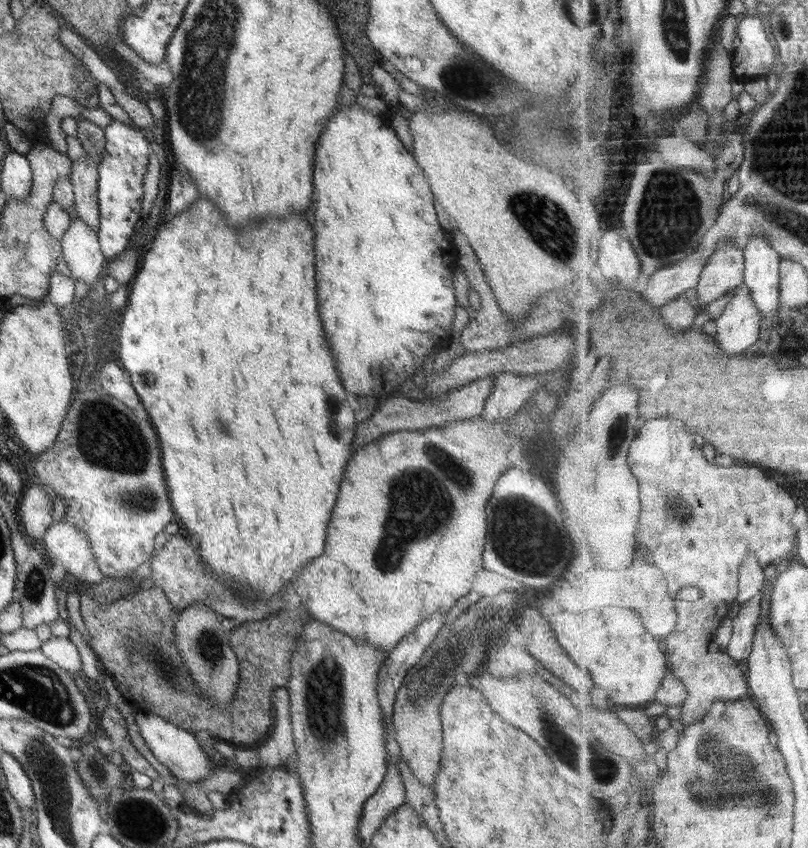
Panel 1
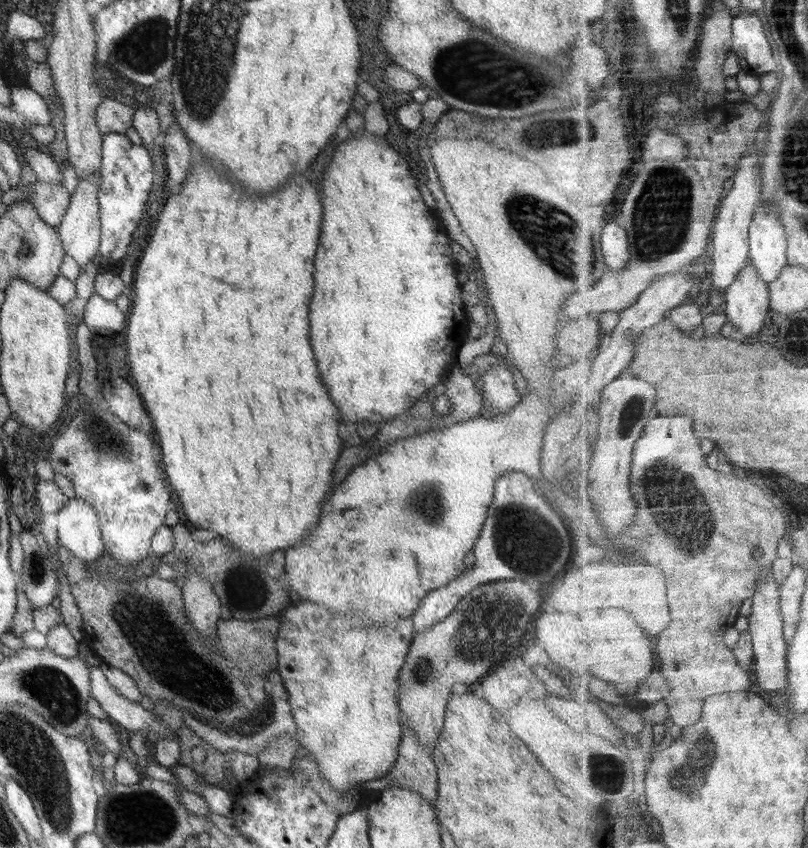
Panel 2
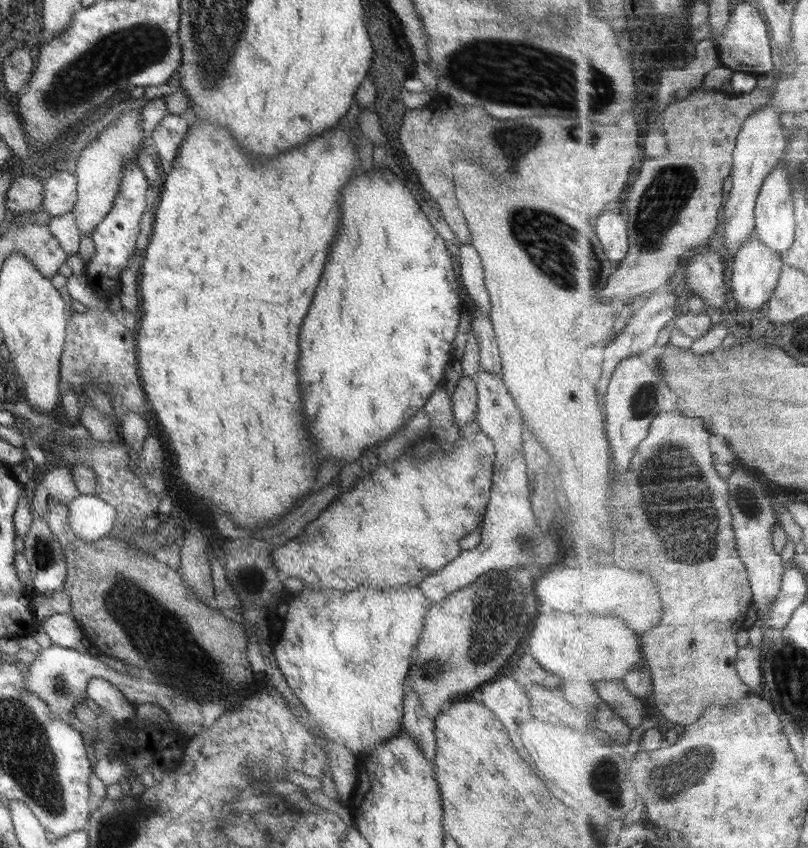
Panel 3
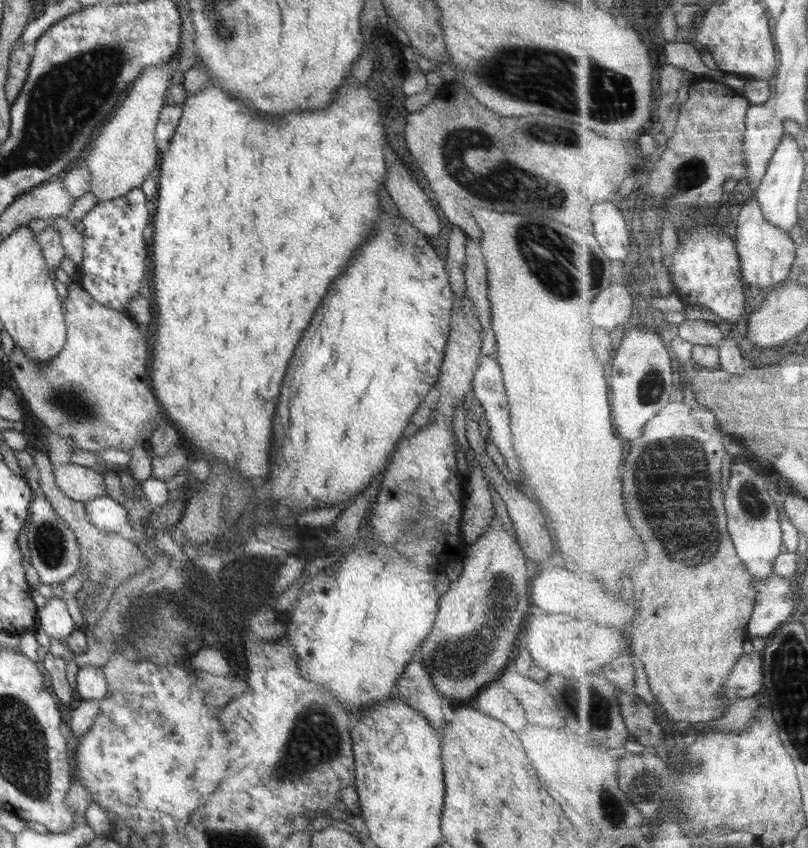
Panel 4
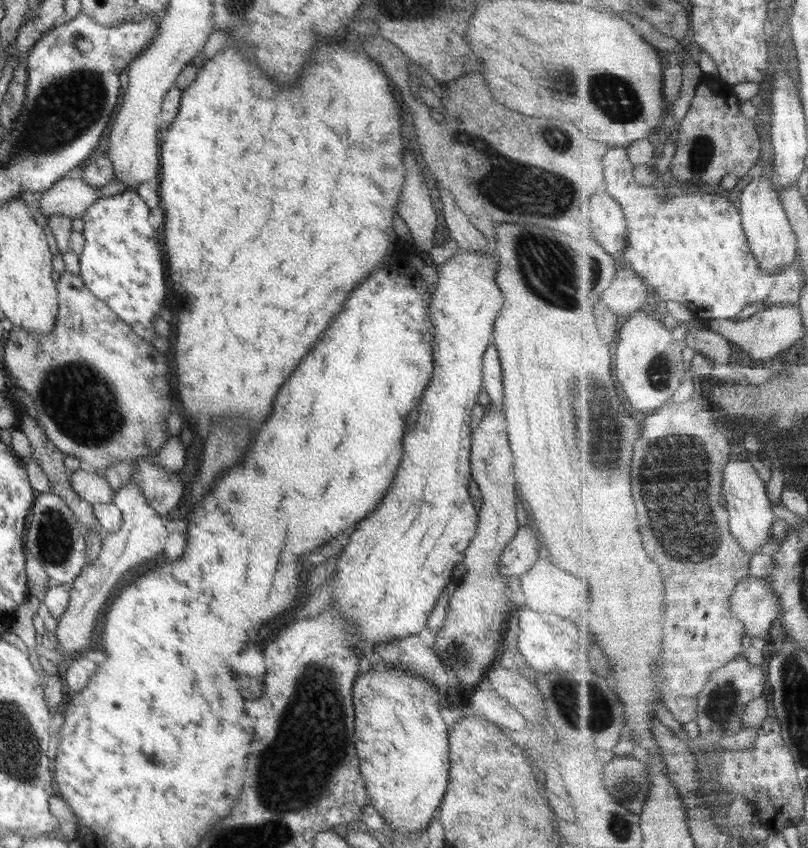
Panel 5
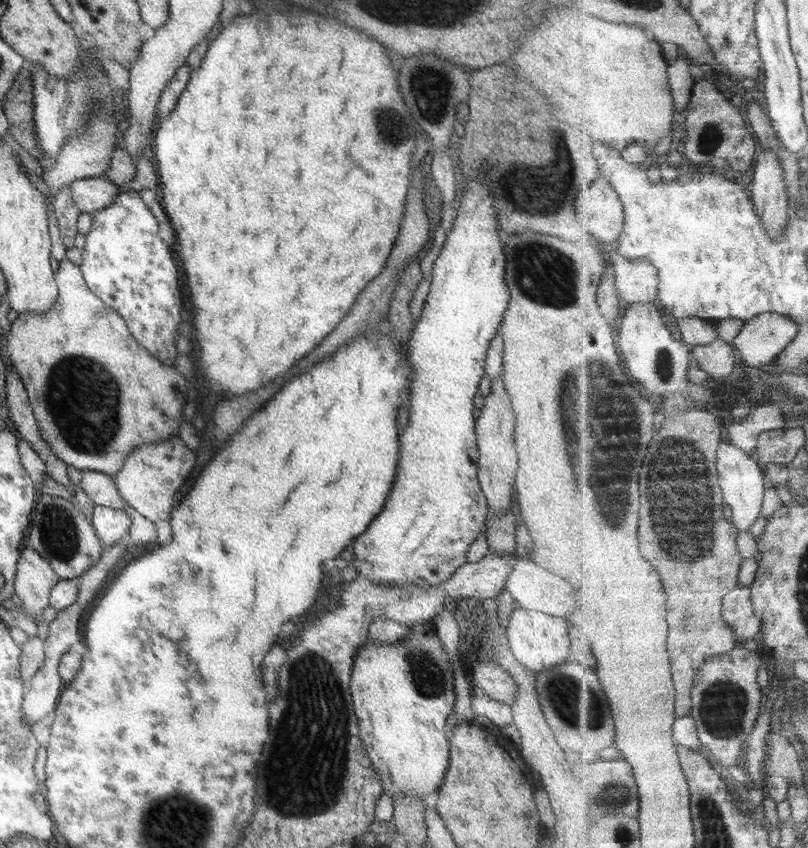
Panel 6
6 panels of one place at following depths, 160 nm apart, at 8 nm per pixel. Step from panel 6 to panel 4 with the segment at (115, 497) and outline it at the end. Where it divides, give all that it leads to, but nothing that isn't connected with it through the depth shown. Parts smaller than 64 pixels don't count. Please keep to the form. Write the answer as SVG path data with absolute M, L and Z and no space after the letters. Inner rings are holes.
M71 462L53 470L57 488L73 500L85 503L106 494L102 473Z

